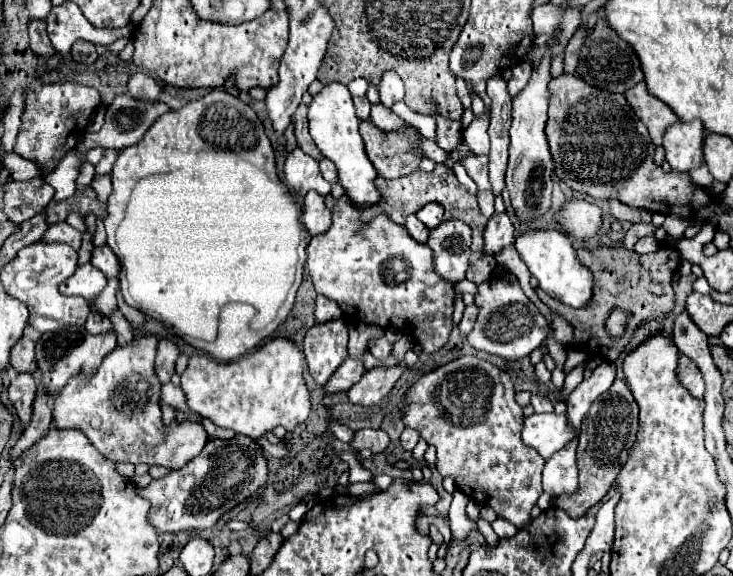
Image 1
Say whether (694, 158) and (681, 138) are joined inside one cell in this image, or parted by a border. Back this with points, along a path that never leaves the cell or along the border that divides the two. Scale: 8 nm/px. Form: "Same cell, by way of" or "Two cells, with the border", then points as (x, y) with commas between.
Same cell, by way of (696, 157)

